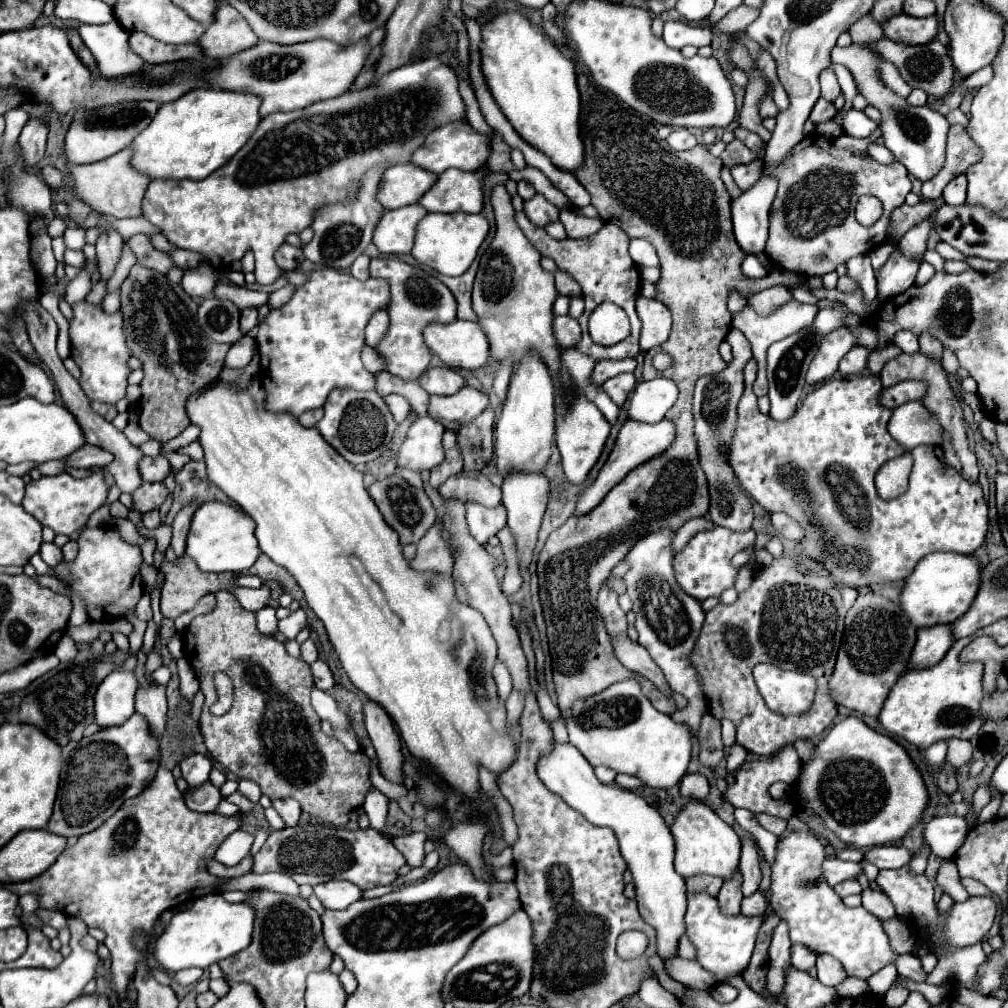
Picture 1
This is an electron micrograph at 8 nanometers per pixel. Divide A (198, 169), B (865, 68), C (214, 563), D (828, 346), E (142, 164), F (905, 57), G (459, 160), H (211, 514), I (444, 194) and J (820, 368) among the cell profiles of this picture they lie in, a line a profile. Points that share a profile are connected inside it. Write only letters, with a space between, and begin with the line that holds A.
A E
B
C H
D J
F
G
I

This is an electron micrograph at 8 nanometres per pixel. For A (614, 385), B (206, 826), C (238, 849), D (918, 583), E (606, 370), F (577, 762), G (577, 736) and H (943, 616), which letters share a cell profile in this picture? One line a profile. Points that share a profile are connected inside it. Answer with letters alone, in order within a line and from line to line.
A
B
C
D H
E
F
G

